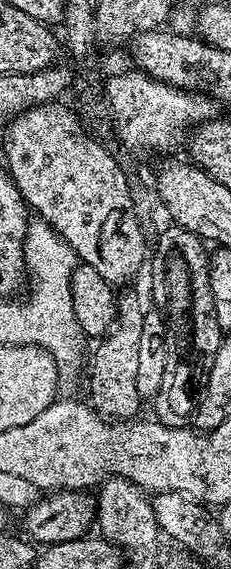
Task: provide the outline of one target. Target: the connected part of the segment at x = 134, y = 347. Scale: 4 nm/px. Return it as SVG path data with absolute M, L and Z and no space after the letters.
M119 294L116 299L116 322L106 332L102 343L94 351L94 360L89 360L90 399L89 406L99 415L111 421L130 421L135 418L140 404L136 389L136 368L140 350L140 329L144 325L144 306L134 295Z

